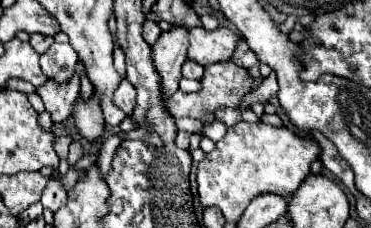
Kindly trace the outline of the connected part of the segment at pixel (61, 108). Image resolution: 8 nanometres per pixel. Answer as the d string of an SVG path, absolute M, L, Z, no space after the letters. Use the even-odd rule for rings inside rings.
M78 63L74 75L68 81L64 81L64 83L46 81L44 85L36 87L36 93L42 97L54 123L60 123L66 117L70 117L72 107L80 93L80 75L82 73L84 73L84 63Z

